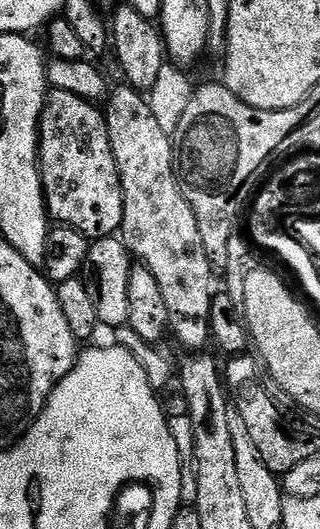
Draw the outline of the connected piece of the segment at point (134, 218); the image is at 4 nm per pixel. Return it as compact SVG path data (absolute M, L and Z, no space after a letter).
M118 84L118 88L116 85L110 91L103 111L123 190L123 222L119 236L140 264L147 266L147 270L155 274L155 282L159 282L159 291L163 293L163 299L167 302L171 336L174 336L183 347L189 348L185 350L205 350L208 349L205 347L210 347L213 334L211 302L215 295L215 277L211 270L211 262L207 262L207 253L203 251L203 242L199 238L199 222L195 222L195 214L191 206L187 206L187 198L183 198L181 193L175 171L175 144L170 133L159 127L159 121L155 119L148 99L129 84Z

